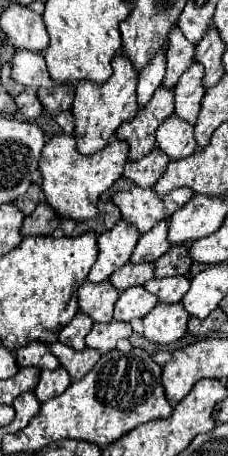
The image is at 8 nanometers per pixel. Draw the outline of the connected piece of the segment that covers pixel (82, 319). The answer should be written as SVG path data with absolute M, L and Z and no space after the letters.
M77 312L73 320L59 332L59 342L71 348L85 348L85 336L91 332L93 320L85 312Z

